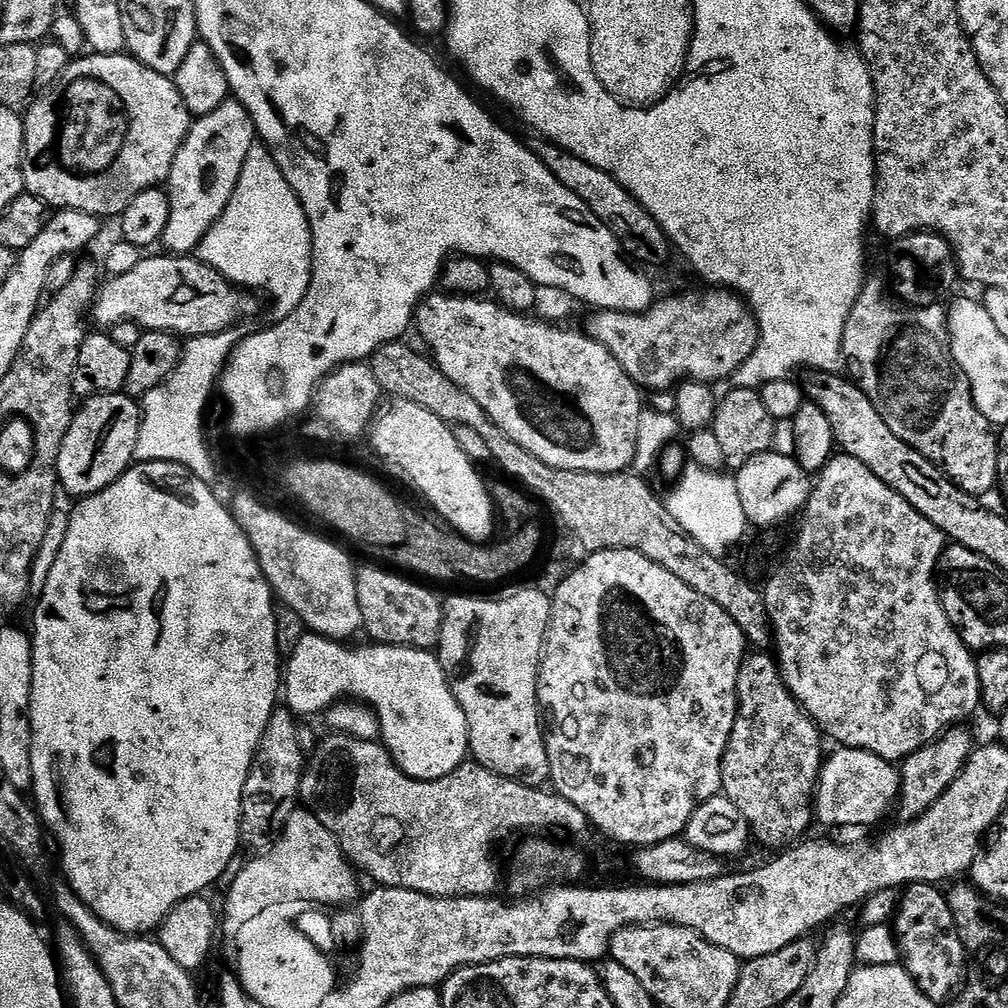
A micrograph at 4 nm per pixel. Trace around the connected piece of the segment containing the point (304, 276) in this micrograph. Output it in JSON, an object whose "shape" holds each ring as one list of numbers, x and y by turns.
{"shape":[[263,143,253,144,250,154,246,154,238,186,234,186,234,194,226,210,200,244,198,258,207,268,213,268,229,284,241,290,269,292,276,299,277,317,290,315,302,298,306,298,306,290,312,281,312,232,308,228,304,207]]}

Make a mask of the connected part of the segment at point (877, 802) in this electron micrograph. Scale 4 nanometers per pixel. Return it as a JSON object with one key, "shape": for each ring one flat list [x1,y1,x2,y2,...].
{"shape":[[861,748,835,749,837,752,825,759,820,769,820,779,814,797,814,816,817,821,829,824,832,828,868,828,876,824,900,799,900,773,891,760,883,760]]}

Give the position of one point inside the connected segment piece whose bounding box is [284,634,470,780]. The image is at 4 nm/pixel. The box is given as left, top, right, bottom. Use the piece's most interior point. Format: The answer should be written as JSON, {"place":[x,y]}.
{"place":[423,727]}

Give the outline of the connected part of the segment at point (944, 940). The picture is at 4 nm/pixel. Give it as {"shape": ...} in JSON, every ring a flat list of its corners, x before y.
{"shape":[[934,884,907,885,899,897,899,909,894,917,894,933,902,967,912,975,918,991,933,1006,953,999,962,984,960,975,964,972,966,959,962,938,958,938,958,930,954,926,954,914,945,893,940,891]]}

